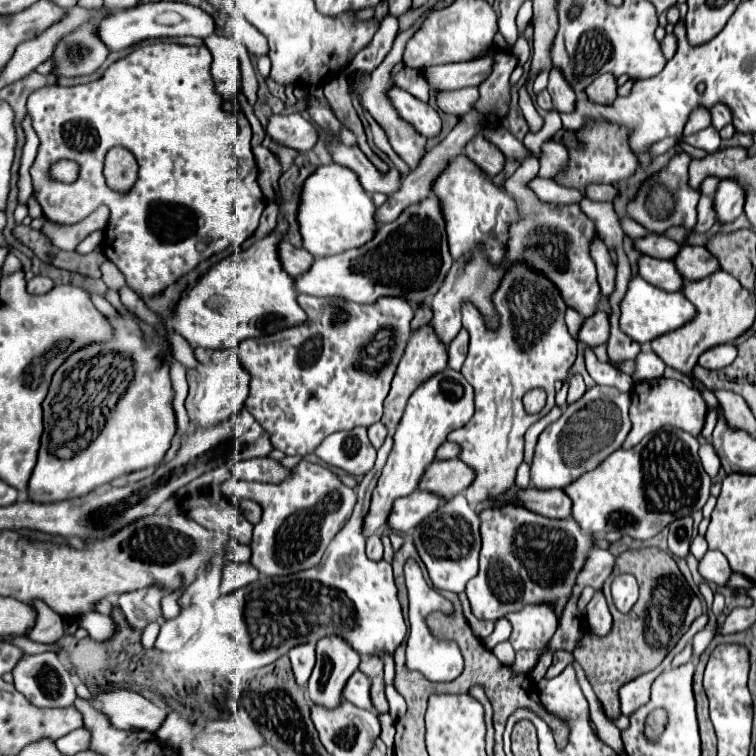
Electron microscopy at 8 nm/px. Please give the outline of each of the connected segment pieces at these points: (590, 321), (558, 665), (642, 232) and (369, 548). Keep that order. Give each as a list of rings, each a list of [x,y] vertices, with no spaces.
[[[598,310],[596,316],[586,318],[582,324],[582,330],[578,334],[580,342],[584,342],[590,348],[594,348],[598,344],[606,344],[608,336],[610,336],[610,320],[608,320],[606,310]]]
[[[556,650],[556,652],[554,652],[554,662],[552,662],[552,666],[548,668],[546,678],[558,676],[558,674],[560,674],[568,664],[572,664],[572,662],[574,662],[572,652],[568,652],[568,650]]]
[[[624,218],[624,220],[620,220],[620,222],[622,222],[622,230],[624,230],[632,240],[638,240],[638,238],[644,238],[644,236],[652,234],[652,232],[648,232],[642,224],[638,224],[638,222],[632,220],[632,218]]]
[[[372,536],[372,540],[366,540],[366,556],[374,562],[382,560],[382,542],[380,536]]]

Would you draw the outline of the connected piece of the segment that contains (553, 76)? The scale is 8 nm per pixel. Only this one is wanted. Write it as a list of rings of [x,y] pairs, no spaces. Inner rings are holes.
[[[552,68],[550,70],[550,84],[548,84],[548,92],[552,94],[554,100],[554,108],[558,112],[572,112],[574,108],[574,90],[568,84],[568,80],[564,80],[564,76],[560,74],[560,68]]]

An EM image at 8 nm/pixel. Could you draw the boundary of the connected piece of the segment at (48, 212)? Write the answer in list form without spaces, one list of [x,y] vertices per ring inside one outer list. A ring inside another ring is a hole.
[[[158,42],[158,44],[148,44],[148,46],[140,46],[136,48],[132,54],[128,54],[126,58],[120,58],[118,62],[110,64],[104,72],[102,78],[94,80],[94,82],[86,82],[86,84],[78,84],[78,86],[72,86],[72,88],[66,88],[66,86],[44,86],[40,90],[36,90],[34,94],[30,94],[28,98],[28,114],[32,116],[32,126],[40,138],[40,146],[38,146],[38,156],[30,168],[30,174],[32,174],[32,186],[34,186],[34,198],[38,200],[38,204],[42,206],[44,210],[44,216],[46,220],[50,222],[60,222],[60,224],[72,224],[72,222],[78,222],[80,218],[88,216],[90,212],[94,212],[100,204],[106,204],[110,208],[110,222],[108,222],[108,232],[106,232],[106,238],[102,242],[102,248],[104,248],[104,254],[108,260],[112,260],[118,270],[124,274],[126,278],[126,284],[142,298],[152,298],[152,296],[158,296],[162,294],[168,286],[172,286],[178,278],[186,276],[188,272],[192,272],[202,260],[210,258],[212,254],[216,252],[222,252],[226,250],[230,244],[232,246],[240,246],[248,236],[254,234],[256,226],[258,226],[258,220],[260,220],[260,214],[266,206],[266,198],[264,194],[260,192],[260,186],[256,182],[258,178],[258,168],[256,168],[256,160],[252,156],[252,150],[246,148],[244,144],[248,144],[246,140],[242,140],[242,146],[238,142],[238,124],[236,124],[236,116],[232,112],[226,112],[222,110],[222,96],[216,92],[214,88],[214,80],[212,80],[212,74],[210,74],[210,64],[212,64],[212,54],[208,52],[206,46],[182,46],[182,44],[172,44],[172,42]],[[114,146],[122,146],[122,148],[128,148],[138,164],[140,164],[140,178],[138,182],[134,184],[134,188],[126,194],[118,194],[114,190],[110,190],[106,186],[106,180],[102,176],[102,166],[104,166],[104,156],[110,148]],[[58,160],[74,160],[78,166],[80,166],[80,172],[78,172],[78,180],[72,182],[72,184],[66,184],[66,182],[58,182],[50,176],[50,168],[52,164],[56,164]]]

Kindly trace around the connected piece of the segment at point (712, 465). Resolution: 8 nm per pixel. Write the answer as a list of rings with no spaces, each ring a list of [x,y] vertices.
[[[710,442],[700,444],[700,460],[702,460],[704,470],[714,478],[718,474],[718,468],[720,468],[720,458],[718,458],[718,454]]]

